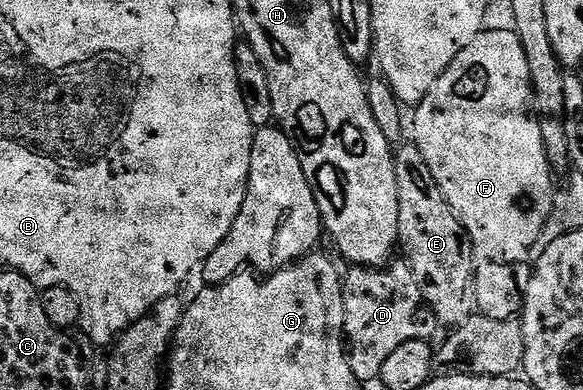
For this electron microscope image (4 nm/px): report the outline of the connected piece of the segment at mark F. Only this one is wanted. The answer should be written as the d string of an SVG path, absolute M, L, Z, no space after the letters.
M485 29L462 52L458 52L456 59L449 64L446 72L434 80L434 88L425 90L423 98L419 99L416 115L412 118L411 141L425 157L426 164L429 165L430 172L433 173L434 180L437 181L438 188L443 192L445 199L449 202L458 220L464 226L468 239L472 244L473 251L481 259L490 262L524 262L528 253L536 250L536 241L546 224L546 220L552 211L554 201L554 185L552 186L552 174L554 168L548 163L546 148L542 140L542 128L540 118L534 109L534 99L532 96L532 81L530 80L530 64L526 62L526 52L522 50L522 40L516 34L515 29L491 30Z

